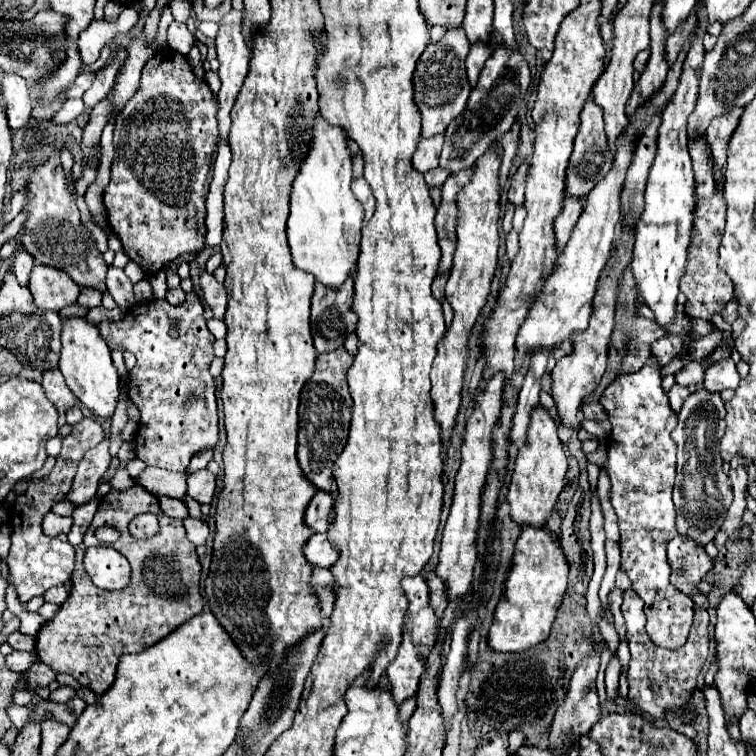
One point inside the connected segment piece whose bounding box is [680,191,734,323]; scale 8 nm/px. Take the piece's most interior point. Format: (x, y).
(707, 289)

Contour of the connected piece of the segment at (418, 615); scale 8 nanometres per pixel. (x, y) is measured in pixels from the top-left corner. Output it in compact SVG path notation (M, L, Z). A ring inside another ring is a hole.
M422 575L406 577L406 579L402 579L402 587L406 591L406 597L410 599L410 607L406 613L406 623L404 623L404 633L402 633L402 643L398 647L398 655L396 655L394 663L388 667L388 679L392 685L394 699L398 703L416 695L418 681L420 681L422 673L426 671L426 657L436 643L436 629L438 629L438 617L436 617L436 611L430 607L430 587L428 587L426 579Z

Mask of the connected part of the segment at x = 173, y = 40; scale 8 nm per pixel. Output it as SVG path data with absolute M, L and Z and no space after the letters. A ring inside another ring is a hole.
M174 21L168 27L168 47L182 53L182 55L188 55L192 45L194 45L194 39L192 39L192 33L188 31L188 27L184 23Z

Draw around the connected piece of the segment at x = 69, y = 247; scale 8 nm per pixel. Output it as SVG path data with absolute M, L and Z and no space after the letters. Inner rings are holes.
M58 155L48 157L44 163L34 167L32 179L24 185L26 189L26 219L20 227L22 245L34 257L38 265L48 265L70 273L78 285L92 285L98 291L106 291L106 269L102 253L96 249L90 229L80 221L80 211L68 193L66 175Z

